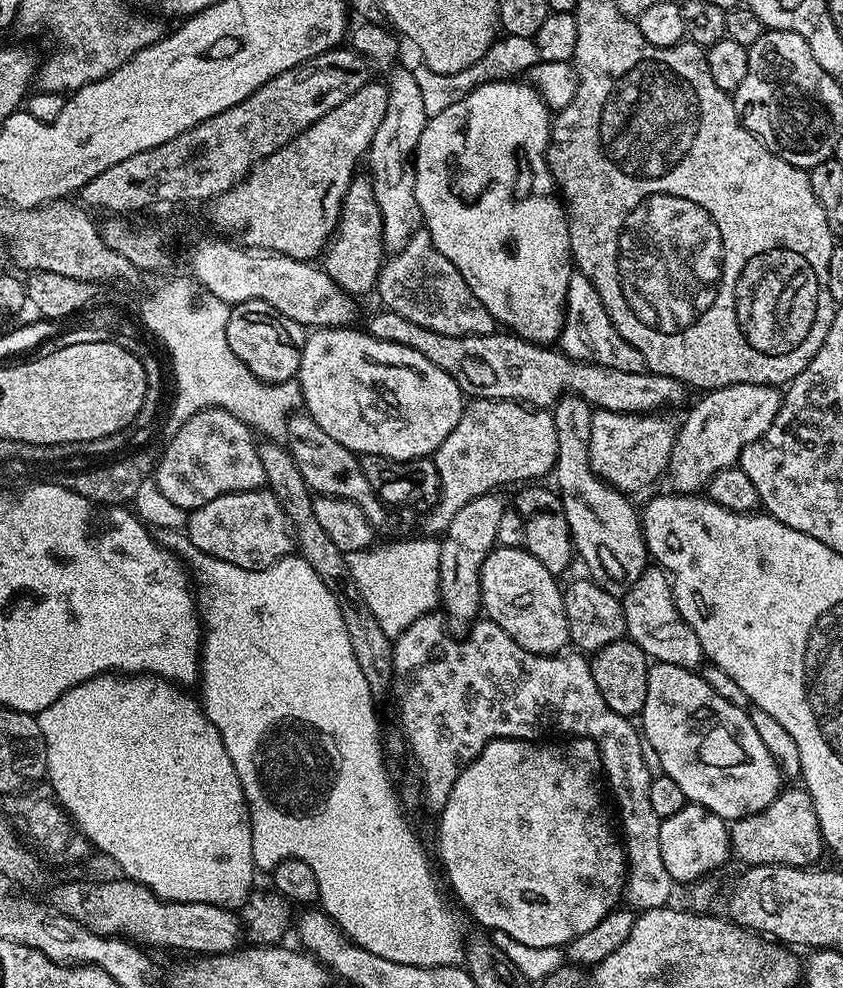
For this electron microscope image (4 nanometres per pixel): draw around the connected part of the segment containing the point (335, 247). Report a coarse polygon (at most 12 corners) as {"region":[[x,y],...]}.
{"region":[[353,179],[322,253],[343,292],[371,293],[385,257],[372,181]]}

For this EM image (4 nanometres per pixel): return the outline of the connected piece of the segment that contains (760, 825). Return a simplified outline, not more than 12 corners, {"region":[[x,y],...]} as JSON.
{"region":[[785,787],[731,821],[741,865],[815,865],[825,851],[814,802]]}

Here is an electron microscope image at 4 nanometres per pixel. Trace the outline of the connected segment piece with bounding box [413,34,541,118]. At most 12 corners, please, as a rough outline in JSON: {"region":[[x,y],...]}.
{"region":[[522,35],[493,41],[478,63],[438,74],[419,63],[415,82],[429,118],[490,80],[513,79],[541,61]]}

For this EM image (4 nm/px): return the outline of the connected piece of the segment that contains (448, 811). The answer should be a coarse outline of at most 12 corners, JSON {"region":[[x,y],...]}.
{"region":[[491,740],[440,816],[460,904],[560,948],[621,903],[596,743]]}

